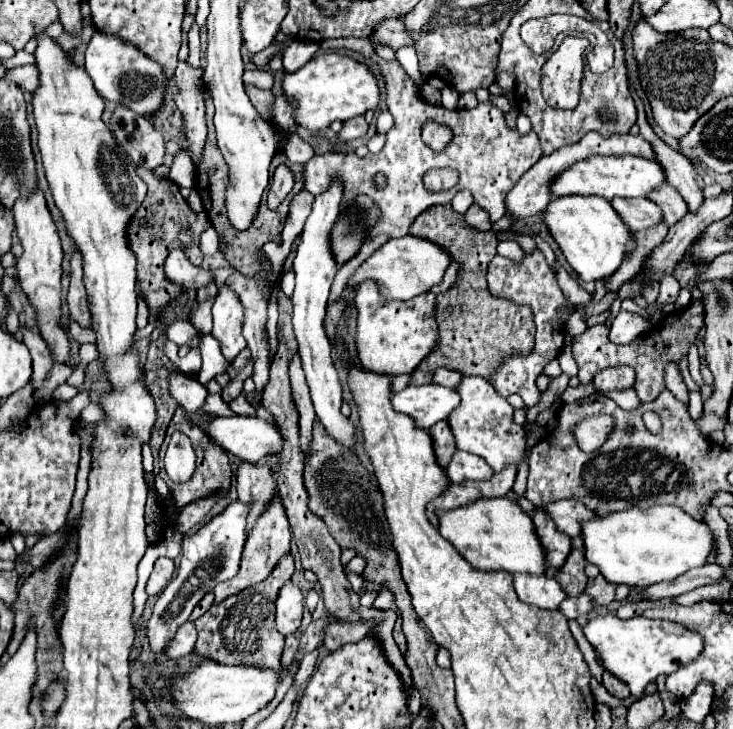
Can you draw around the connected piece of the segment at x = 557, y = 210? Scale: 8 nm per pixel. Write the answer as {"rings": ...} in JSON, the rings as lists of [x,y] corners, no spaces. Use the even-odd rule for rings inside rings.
{"rings":[[[567,195],[551,199],[543,211],[543,223],[563,251],[571,269],[583,281],[599,281],[613,275],[623,263],[625,253],[635,247],[631,231],[625,223],[621,223],[611,203],[595,195]]]}

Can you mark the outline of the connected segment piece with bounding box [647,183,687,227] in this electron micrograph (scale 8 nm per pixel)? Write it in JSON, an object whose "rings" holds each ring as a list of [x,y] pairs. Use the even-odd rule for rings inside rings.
{"rings":[[[665,183],[665,187],[661,187],[661,191],[655,191],[653,195],[647,195],[649,201],[657,203],[663,211],[663,221],[671,227],[675,225],[677,221],[681,221],[687,213],[687,203],[683,201],[683,197],[671,187]]]}

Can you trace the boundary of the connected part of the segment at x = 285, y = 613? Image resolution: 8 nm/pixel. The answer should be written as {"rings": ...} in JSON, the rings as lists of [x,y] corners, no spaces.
{"rings":[[[287,581],[279,591],[277,599],[277,631],[283,635],[291,635],[301,627],[303,619],[303,593],[297,585]]]}

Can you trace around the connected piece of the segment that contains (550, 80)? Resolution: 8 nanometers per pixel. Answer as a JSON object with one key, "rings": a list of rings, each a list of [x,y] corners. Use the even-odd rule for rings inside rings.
{"rings":[[[565,39],[561,47],[549,57],[543,67],[543,95],[551,107],[573,109],[581,95],[581,77],[583,77],[583,51],[587,49],[587,39]]]}

